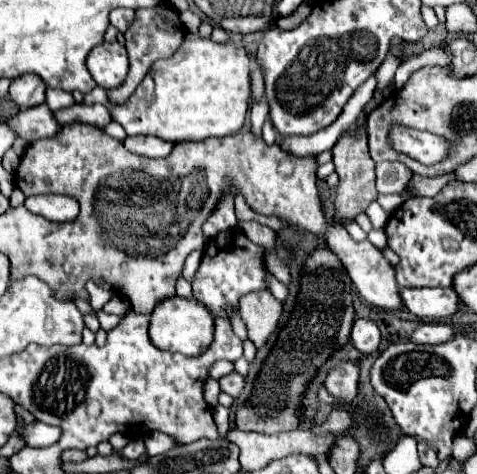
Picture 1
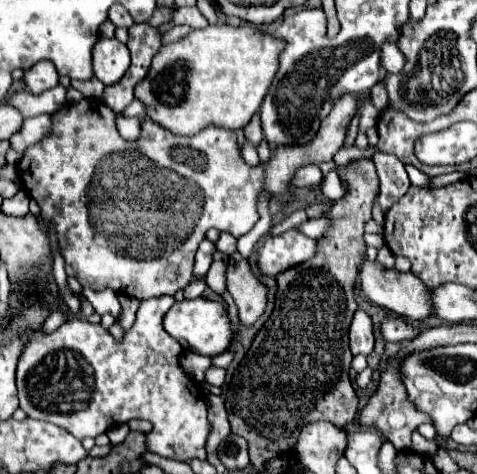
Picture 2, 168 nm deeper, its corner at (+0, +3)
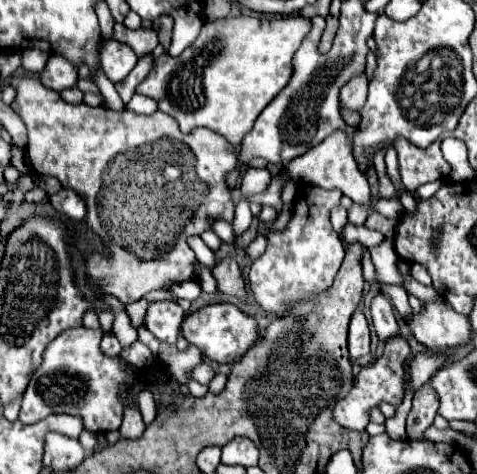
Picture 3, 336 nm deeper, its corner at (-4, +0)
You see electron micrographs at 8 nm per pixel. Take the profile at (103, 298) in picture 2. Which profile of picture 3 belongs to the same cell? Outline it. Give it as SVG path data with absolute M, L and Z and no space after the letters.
M117 312L115 314L115 324L113 324L115 336L121 342L123 348L129 348L133 342L137 342L137 330L131 328L129 324L129 316L125 312Z

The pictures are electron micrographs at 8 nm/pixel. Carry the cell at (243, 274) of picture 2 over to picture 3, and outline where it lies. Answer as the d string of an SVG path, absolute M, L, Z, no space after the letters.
M221 258L215 266L213 266L213 278L217 280L217 288L225 294L233 294L243 298L245 290L243 290L243 278L239 276L239 266L233 258Z

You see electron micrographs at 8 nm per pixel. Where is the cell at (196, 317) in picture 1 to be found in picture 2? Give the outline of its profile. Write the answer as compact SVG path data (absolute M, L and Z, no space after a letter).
M203 297L177 301L169 309L169 313L165 315L163 327L175 341L181 343L183 349L195 351L195 353L205 355L205 357L215 357L215 355L227 351L227 347L229 347L229 343L233 339L227 309L219 301L211 301L211 299L203 299Z

